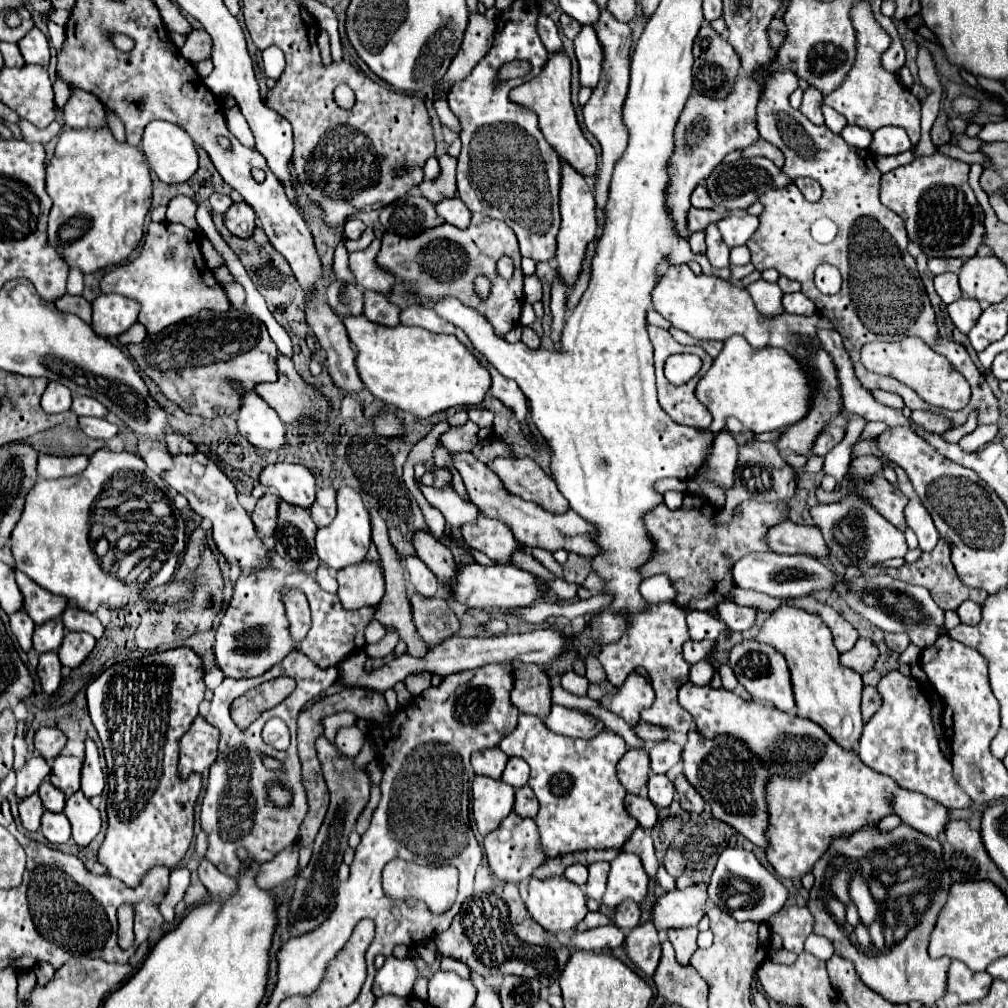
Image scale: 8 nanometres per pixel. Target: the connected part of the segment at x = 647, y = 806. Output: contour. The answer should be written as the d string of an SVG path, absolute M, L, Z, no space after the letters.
M627 794L625 796L625 806L627 806L627 812L633 818L637 818L637 822L643 828L653 828L655 826L655 822L657 822L657 806L649 798Z

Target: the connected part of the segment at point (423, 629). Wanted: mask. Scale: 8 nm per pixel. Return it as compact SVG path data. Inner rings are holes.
M413 594L411 610L417 632L429 646L437 646L459 632L459 620L445 598L423 600L419 594Z

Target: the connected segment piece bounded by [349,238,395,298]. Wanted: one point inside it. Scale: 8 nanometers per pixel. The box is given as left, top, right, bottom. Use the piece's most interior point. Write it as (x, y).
(368, 274)

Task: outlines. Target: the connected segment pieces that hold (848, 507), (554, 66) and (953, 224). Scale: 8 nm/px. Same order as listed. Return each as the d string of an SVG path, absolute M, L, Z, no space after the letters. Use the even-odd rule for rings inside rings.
M853 492L837 504L811 508L811 518L815 526L819 526L819 530L823 532L823 538L827 540L831 554L845 566L865 568L875 562L885 562L895 556L905 556L907 552L907 542L903 532L895 528L891 522L883 520L883 516L875 512L875 508L871 508L865 500L859 500L859 496Z
M567 54L553 56L547 62L547 68L543 68L543 72L537 78L533 78L533 80L521 84L519 88L511 90L509 98L511 98L511 102L515 102L523 108L529 108L537 114L539 128L541 128L545 140L557 152L561 162L569 164L571 168L575 168L585 178L595 176L595 172L597 172L597 154L595 154L595 148L585 138L585 134L581 132L581 128L577 124L573 104L571 104L571 62L567 58Z
M935 152L881 176L881 202L905 220L909 240L917 242L927 256L971 258L983 244L985 226L981 224L981 208L967 184L967 174L969 164ZM941 204L951 204L951 218L947 218L947 210L941 210Z

